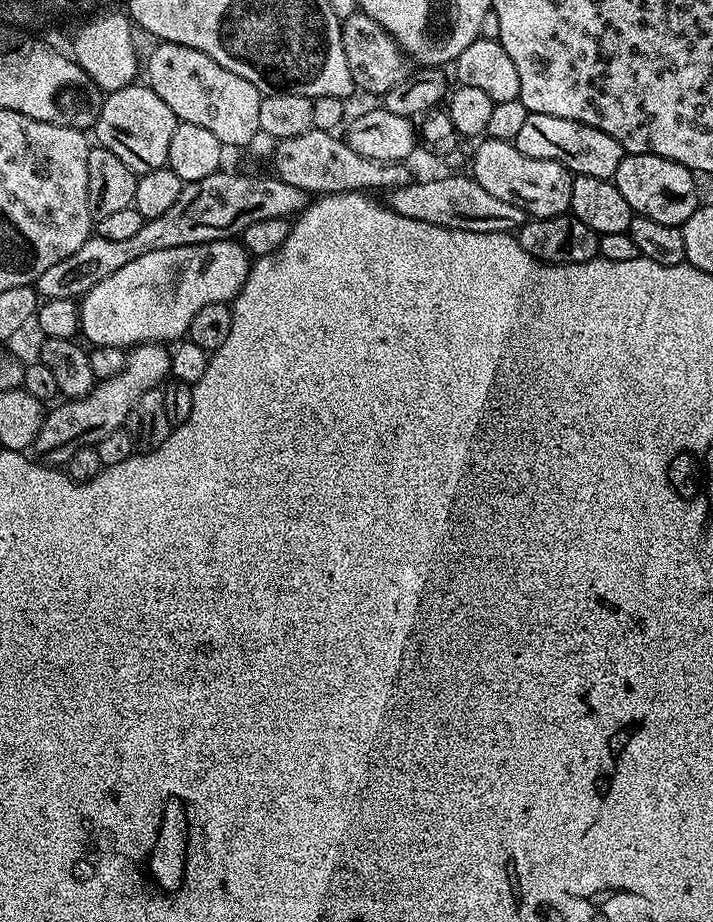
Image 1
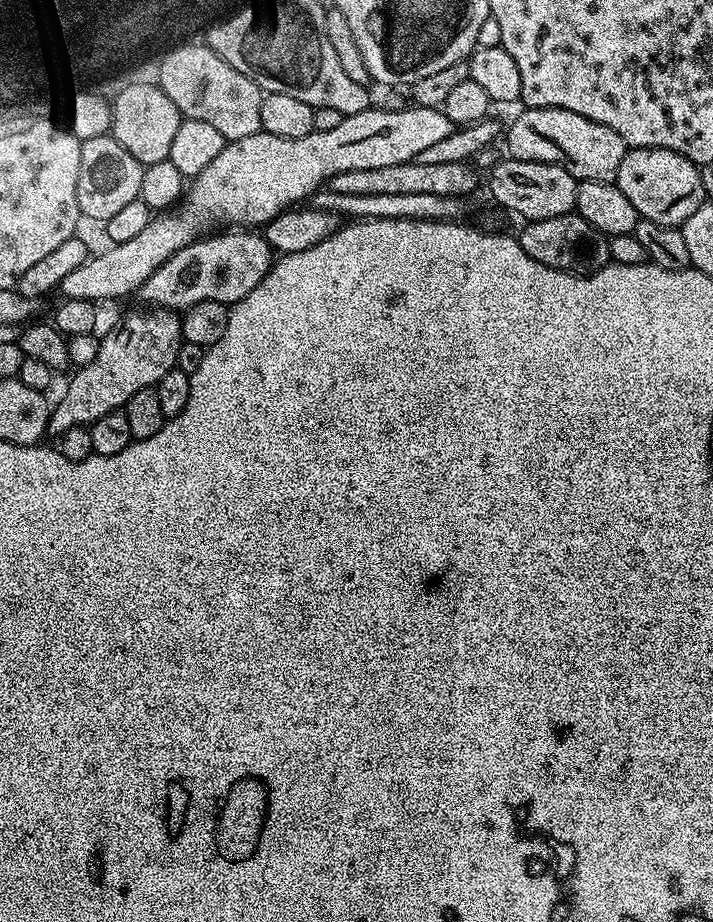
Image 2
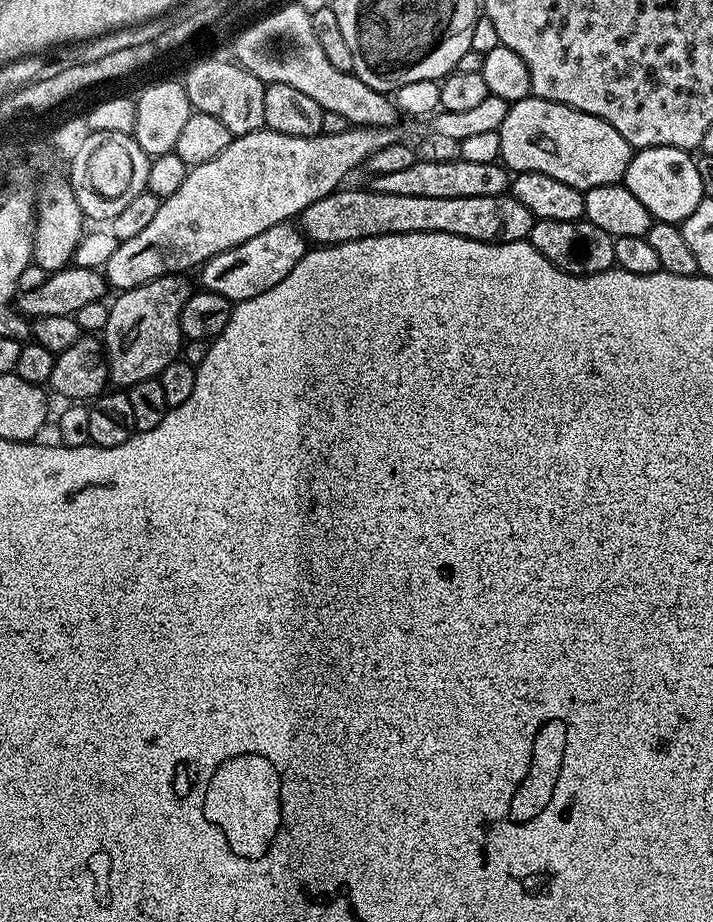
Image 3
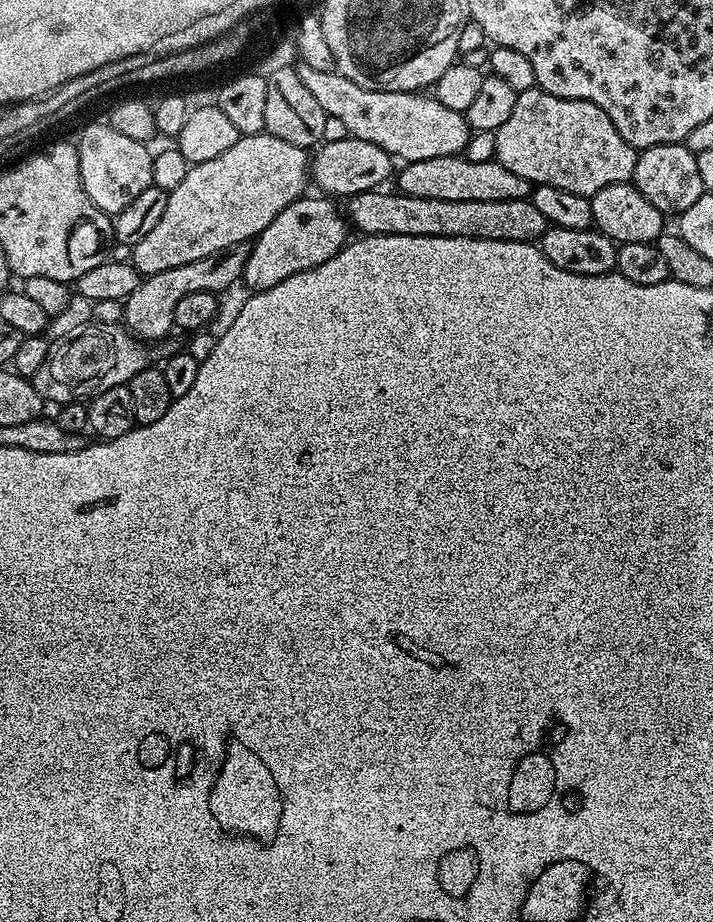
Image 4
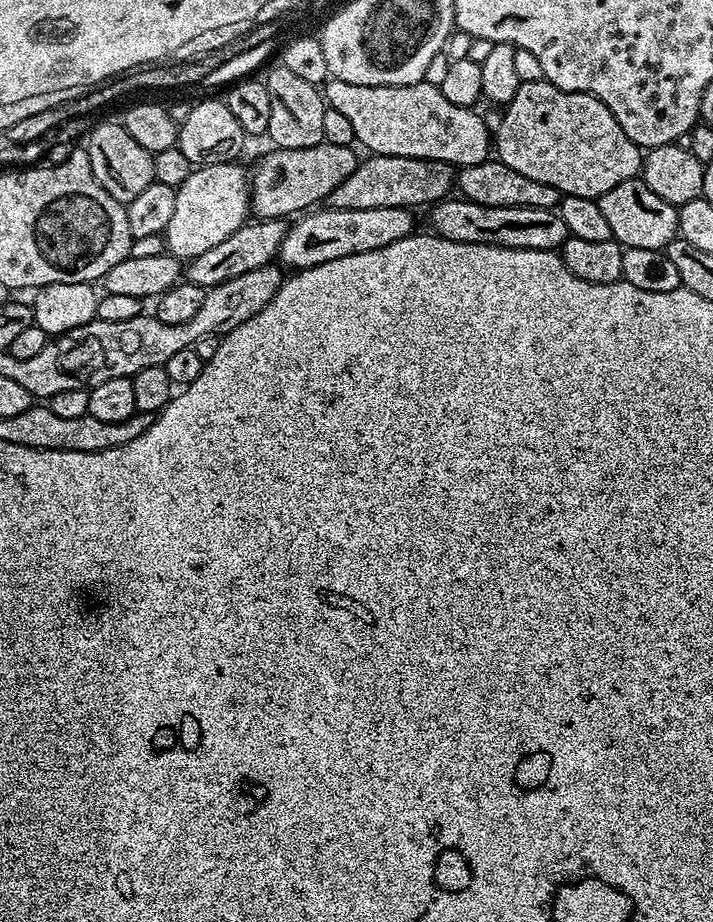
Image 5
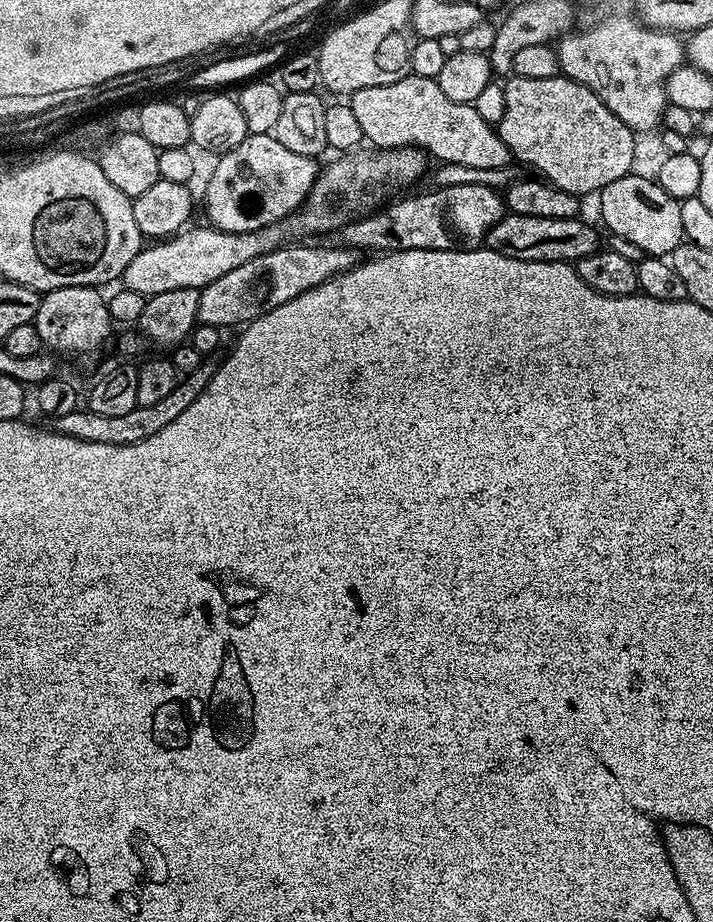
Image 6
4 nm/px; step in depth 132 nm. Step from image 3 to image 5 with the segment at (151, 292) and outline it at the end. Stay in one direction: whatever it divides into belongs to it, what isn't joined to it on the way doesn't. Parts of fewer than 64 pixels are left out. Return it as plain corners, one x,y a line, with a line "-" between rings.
284,218
249,219
238,230
234,230
234,234
226,238
226,242
218,242
218,246
206,250
206,254
198,254
187,261
182,272
183,279
207,290
222,282
228,282
230,278
238,278
238,274
246,274
249,270
258,270
273,263
279,257
282,238
286,238
289,227
289,221

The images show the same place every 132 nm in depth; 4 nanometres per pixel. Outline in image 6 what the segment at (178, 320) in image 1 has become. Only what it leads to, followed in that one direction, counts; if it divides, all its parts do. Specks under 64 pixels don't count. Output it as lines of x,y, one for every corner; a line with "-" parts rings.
490,186
433,187
431,191
396,200
393,204
385,203
359,218
349,219
339,229
339,243
357,250
369,248
372,254
402,250
463,250
479,245
488,231
506,214
503,195

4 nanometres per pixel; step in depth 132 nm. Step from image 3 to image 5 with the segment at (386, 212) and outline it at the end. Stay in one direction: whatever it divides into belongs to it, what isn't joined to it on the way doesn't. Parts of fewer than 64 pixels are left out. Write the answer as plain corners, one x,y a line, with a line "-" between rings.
445,198
430,209
433,233
444,240
463,244
489,244
495,248
556,252
567,242
566,222
559,211
534,206
482,206
463,198

